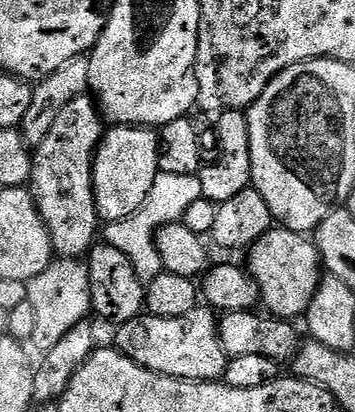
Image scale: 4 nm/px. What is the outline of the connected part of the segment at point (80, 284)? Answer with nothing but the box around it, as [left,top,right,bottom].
[27,259,93,350]

